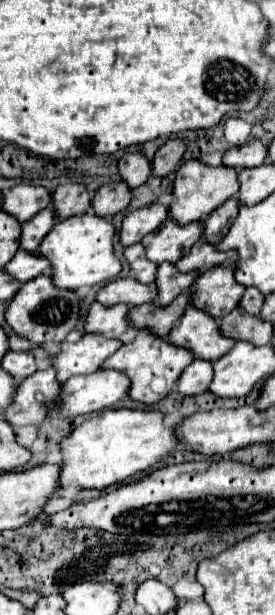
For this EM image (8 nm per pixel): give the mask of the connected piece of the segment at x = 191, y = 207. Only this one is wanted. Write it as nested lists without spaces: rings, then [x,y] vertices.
[[[187,160],[177,170],[175,184],[173,184],[175,202],[169,206],[169,214],[179,224],[205,220],[219,204],[223,204],[225,200],[235,196],[235,192],[239,192],[239,178],[237,178],[237,170],[235,168],[209,166],[209,164],[203,164],[201,160]]]

